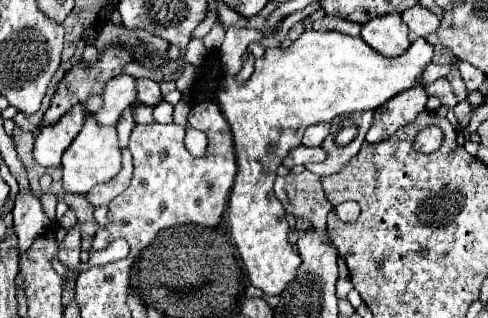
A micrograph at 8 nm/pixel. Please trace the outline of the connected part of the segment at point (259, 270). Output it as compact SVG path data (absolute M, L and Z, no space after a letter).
M306 31L304 35L300 35L300 39L296 39L286 49L282 47L266 49L264 57L256 59L254 75L246 83L236 83L232 75L224 79L222 89L218 93L218 101L232 129L236 163L238 163L236 181L228 201L228 223L230 223L230 235L238 245L240 257L248 269L248 277L254 287L260 287L266 295L280 295L286 289L286 285L292 279L296 279L298 267L302 265L300 255L294 251L294 247L288 241L286 211L282 203L276 199L272 185L276 179L276 169L282 165L288 151L292 151L302 143L302 135L306 127L322 121L332 121L338 115L378 109L400 91L418 85L418 77L422 75L422 71L430 61L432 61L432 45L424 39L416 39L404 55L396 59L388 59L376 53L372 47L368 47L360 37L350 37L336 31L326 31L326 33Z

